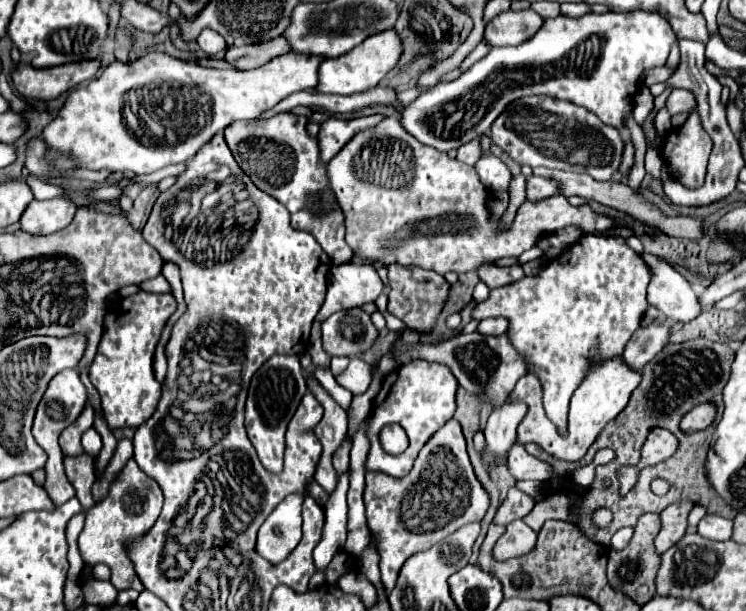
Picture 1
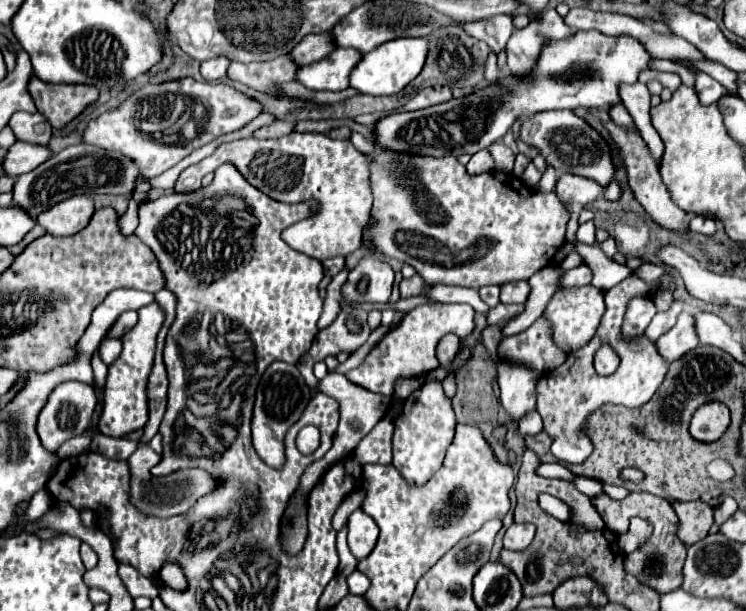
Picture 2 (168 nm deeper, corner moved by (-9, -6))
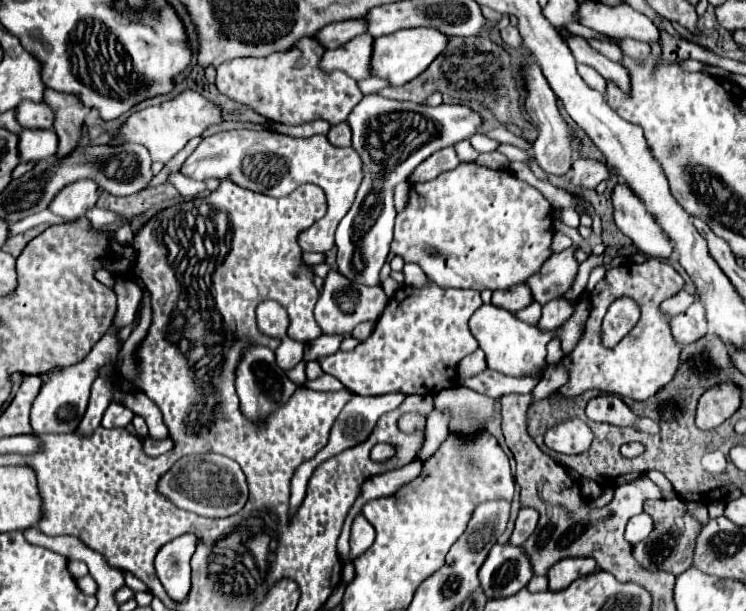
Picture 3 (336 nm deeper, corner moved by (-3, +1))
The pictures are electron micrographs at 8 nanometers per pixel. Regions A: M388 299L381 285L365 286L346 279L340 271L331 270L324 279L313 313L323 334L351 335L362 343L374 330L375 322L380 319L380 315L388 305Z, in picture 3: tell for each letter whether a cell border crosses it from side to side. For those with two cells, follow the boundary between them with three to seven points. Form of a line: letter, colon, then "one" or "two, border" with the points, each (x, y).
A: two, border (374, 323), (371, 320), (361, 322), (352, 330), (351, 334)

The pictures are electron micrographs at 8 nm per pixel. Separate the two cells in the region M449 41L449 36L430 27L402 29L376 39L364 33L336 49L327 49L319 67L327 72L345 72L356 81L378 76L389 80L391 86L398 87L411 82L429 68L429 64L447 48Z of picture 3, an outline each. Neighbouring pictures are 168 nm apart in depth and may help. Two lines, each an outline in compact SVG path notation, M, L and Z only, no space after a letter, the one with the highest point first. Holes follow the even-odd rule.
M430 27L402 29L394 32L394 34L380 36L374 39L373 54L371 56L371 71L373 76L389 80L391 86L403 86L403 84L411 82L411 80L414 80L414 78L417 78L417 76L420 76L422 72L429 68L429 64L434 62L437 56L441 56L442 51L447 48L449 41L449 36Z
M368 33L356 36L346 44L327 49L323 53L319 67L322 71L341 71L356 81L373 77L371 56L373 54L374 37Z

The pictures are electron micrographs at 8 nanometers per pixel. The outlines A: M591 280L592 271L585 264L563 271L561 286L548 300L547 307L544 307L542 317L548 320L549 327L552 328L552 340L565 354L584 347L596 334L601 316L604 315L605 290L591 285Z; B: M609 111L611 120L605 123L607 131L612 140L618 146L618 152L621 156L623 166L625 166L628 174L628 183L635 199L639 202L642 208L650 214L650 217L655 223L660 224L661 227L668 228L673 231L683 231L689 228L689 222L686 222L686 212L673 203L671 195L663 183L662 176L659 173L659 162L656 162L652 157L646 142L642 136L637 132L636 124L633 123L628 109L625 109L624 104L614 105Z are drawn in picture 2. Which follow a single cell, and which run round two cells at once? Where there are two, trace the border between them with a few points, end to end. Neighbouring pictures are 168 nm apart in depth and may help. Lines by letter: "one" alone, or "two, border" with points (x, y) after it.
A: two, border (590, 284), (575, 286), (561, 286)
B: two, border (611, 121), (624, 126), (636, 130)

